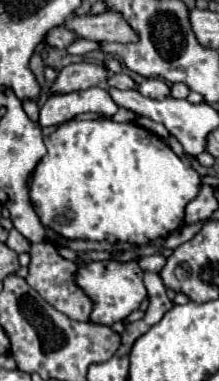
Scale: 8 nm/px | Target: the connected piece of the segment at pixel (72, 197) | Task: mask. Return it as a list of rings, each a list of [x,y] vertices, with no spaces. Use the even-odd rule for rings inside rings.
[[[73,118],[61,124],[53,134],[45,136],[45,146],[47,154],[33,172],[31,202],[45,228],[63,238],[111,242],[123,240],[143,246],[149,240],[169,236],[171,232],[181,228],[185,204],[193,200],[201,188],[199,174],[185,160],[181,160],[165,140],[133,122],[119,124],[109,118]]]

